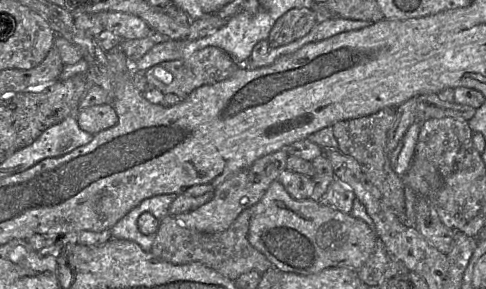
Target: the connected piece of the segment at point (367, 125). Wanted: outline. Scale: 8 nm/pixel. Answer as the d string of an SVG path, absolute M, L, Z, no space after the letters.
M386 107L368 116L339 121L332 126L332 131L338 143L337 149L358 162L366 179L380 191L386 204L406 225L404 179L391 167L387 150L387 134L395 120L395 114L396 107Z

